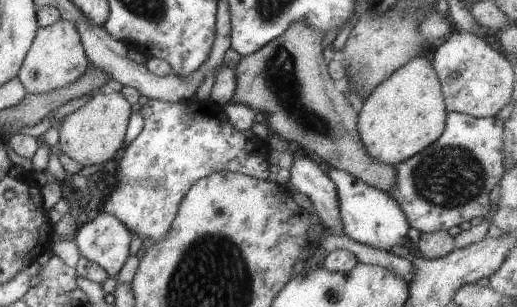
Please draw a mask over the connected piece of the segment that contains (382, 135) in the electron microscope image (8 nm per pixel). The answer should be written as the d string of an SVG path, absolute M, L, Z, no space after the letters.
M417 55L395 69L364 98L357 107L356 127L368 156L395 166L439 138L446 113L440 82L428 55Z

